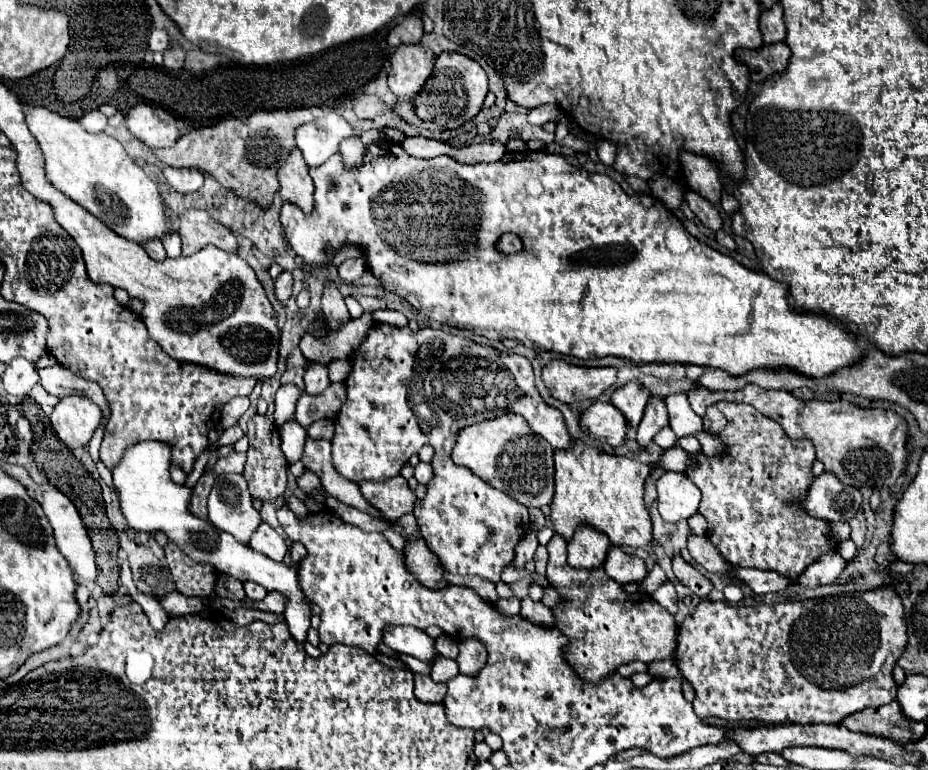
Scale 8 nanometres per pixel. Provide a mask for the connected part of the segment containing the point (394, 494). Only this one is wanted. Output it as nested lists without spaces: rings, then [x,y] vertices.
[[[395,476],[387,482],[361,482],[359,490],[363,498],[383,516],[383,520],[389,522],[399,520],[403,514],[411,514],[417,500],[403,476]]]

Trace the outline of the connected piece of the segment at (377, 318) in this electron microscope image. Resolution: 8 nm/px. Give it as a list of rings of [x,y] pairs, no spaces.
[[[377,310],[371,314],[371,318],[373,318],[373,324],[391,324],[397,328],[407,326],[407,318],[395,310]]]

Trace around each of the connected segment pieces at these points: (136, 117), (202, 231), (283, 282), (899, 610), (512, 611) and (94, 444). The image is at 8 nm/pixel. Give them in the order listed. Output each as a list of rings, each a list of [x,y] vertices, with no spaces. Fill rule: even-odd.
[[[137,104],[125,116],[127,130],[151,148],[167,148],[173,146],[179,138],[179,128],[175,118],[167,114],[163,108]]]
[[[187,210],[179,216],[179,234],[183,240],[181,256],[191,256],[197,250],[213,244],[225,252],[237,252],[235,236],[205,210]]]
[[[283,272],[279,278],[275,278],[275,298],[281,306],[287,306],[287,300],[291,296],[293,288],[293,278],[289,272]]]
[[[893,584],[879,586],[875,590],[855,592],[847,598],[847,594],[839,596],[827,596],[827,598],[813,598],[813,600],[801,600],[801,602],[783,602],[783,604],[759,604],[759,606],[729,606],[723,602],[711,602],[703,600],[691,616],[685,618],[685,622],[679,626],[679,646],[675,652],[675,662],[681,670],[681,674],[691,682],[697,696],[693,700],[695,714],[703,720],[709,716],[717,716],[723,720],[759,720],[765,724],[839,724],[845,716],[859,712],[869,706],[883,706],[895,700],[897,696],[897,684],[891,676],[893,668],[897,666],[897,660],[901,658],[905,644],[907,644],[907,626],[905,626],[905,612],[899,594],[895,592]]]
[[[499,598],[497,602],[493,602],[495,610],[501,612],[503,616],[515,616],[519,614],[519,598]]]
[[[101,422],[89,441],[89,451],[94,463],[97,463],[100,459],[99,452],[105,429],[106,424]]]

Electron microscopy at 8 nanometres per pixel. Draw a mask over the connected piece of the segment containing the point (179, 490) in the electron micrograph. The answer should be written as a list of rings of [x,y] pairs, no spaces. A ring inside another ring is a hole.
[[[135,442],[123,452],[123,458],[111,470],[113,484],[119,494],[119,510],[127,520],[127,526],[147,536],[157,536],[159,532],[163,532],[167,540],[179,546],[191,560],[199,564],[211,564],[217,572],[229,574],[241,582],[257,582],[267,590],[279,590],[289,600],[285,608],[285,622],[289,624],[289,632],[295,640],[305,642],[311,610],[299,588],[297,570],[283,562],[269,560],[267,556],[261,556],[261,552],[253,552],[253,548],[249,548],[247,544],[239,544],[233,536],[223,536],[223,532],[211,522],[195,516],[189,510],[193,488],[175,484],[171,480],[171,452],[173,446],[165,442]]]

